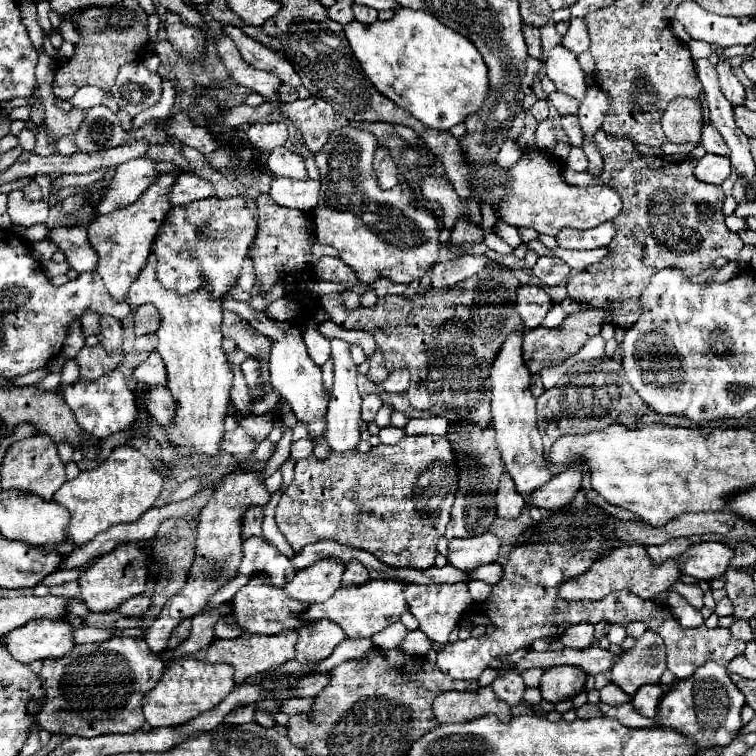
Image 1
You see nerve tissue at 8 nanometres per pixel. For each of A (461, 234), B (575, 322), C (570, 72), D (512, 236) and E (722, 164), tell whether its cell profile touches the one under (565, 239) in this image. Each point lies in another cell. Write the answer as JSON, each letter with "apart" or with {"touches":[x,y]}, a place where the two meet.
{"A":"apart","B":"apart","C":"apart","D":"apart","E":"apart"}

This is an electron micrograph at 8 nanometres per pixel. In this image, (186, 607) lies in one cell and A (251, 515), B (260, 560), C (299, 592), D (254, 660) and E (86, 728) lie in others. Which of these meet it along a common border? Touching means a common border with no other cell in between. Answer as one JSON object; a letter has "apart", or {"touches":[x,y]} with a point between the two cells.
{"A":{"touches":[241,517]},"B":{"touches":[232,578]},"C":"apart","D":"apart","E":{"touches":[150,648]}}

